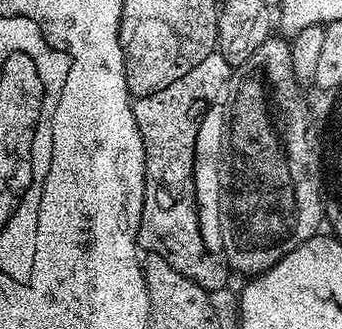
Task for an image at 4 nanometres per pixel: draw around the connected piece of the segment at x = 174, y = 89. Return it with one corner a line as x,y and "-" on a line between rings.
216,50
212,54
208,54
208,58
204,58
204,62
200,62
200,66
192,66
192,70
188,74
176,78
176,82
172,82
172,86
164,86
164,90
156,90
156,94
144,94
133,101
136,126
140,130
140,138
144,142
144,158
146,159
146,197
144,198
144,210
141,212
140,219
136,224
138,247
155,256
163,256
168,262
168,266
172,266
172,270
180,270
180,274
184,274
184,278
192,278
192,282
196,282
209,293
214,291
214,284
221,284
226,288
228,277
222,272
222,268
218,268
218,264
214,264
214,260
210,260
210,256
202,256
202,240
198,240
198,226
194,220
194,200
190,200
190,196
194,196
195,191
190,192
190,187
193,182
195,149
198,146
198,128
206,116
206,99
209,96
216,95
217,92
219,95
220,89
230,83
232,79
232,64
231,66
230,64
231,61

